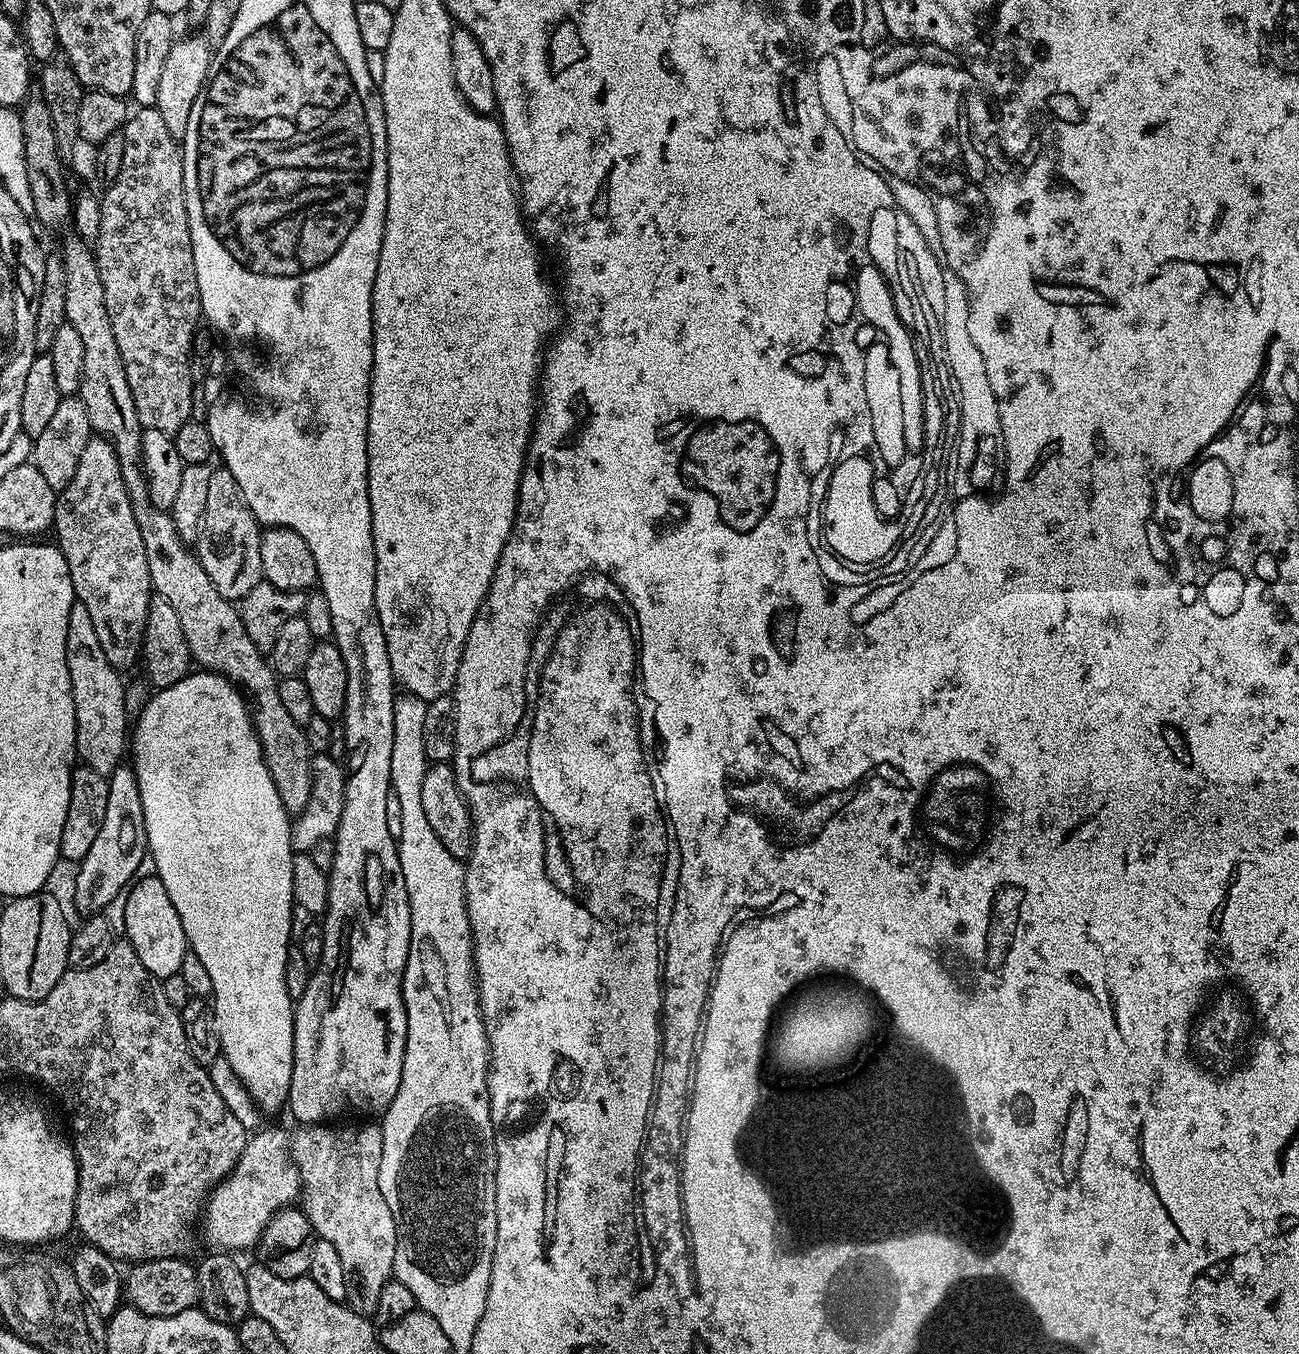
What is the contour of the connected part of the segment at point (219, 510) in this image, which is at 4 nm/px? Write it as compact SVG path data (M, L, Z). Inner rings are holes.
M223 466L213 467L210 494L206 497L206 514L202 518L194 554L200 560L202 570L206 570L210 582L214 582L214 590L218 590L222 598L239 602L264 580L261 531L262 525L250 510L234 474L230 474L230 470Z

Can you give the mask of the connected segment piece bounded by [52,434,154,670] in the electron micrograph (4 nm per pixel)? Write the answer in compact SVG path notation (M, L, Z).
M93 434L90 442L86 442L82 458L78 458L78 470L74 470L74 478L70 478L68 485L56 497L52 523L54 533L56 532L54 540L66 558L77 601L86 606L90 619L94 621L94 630L98 633L98 642L106 654L106 662L110 662L110 666L117 670L132 668L135 664L137 667L142 656L144 626L154 589L150 566L146 566L146 546L142 546L142 534L138 530L132 503L122 482L120 463L114 446L108 439Z

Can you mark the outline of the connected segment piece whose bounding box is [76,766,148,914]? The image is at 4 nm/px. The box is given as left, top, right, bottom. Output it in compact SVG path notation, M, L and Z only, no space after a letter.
M121 766L108 777L108 785L110 799L106 802L106 822L102 822L102 830L98 830L94 846L90 846L86 858L79 861L77 868L80 869L76 872L76 904L84 914L99 913L115 903L131 885L148 852L148 835L135 774Z

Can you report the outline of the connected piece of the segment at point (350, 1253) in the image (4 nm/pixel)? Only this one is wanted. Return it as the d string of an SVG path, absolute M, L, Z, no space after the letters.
M331 1123L306 1124L297 1127L290 1136L290 1157L300 1175L299 1191L304 1196L302 1211L312 1223L313 1233L319 1239L330 1242L334 1246L338 1258L342 1258L342 1270L348 1283L349 1308L353 1308L359 1316L375 1317L380 1291L393 1275L394 1250L396 1249L396 1223L394 1214L390 1214L390 1206L386 1206L386 1198L382 1198L382 1190L378 1186L378 1174L382 1162L383 1127L376 1124L348 1124L345 1128L332 1128Z

